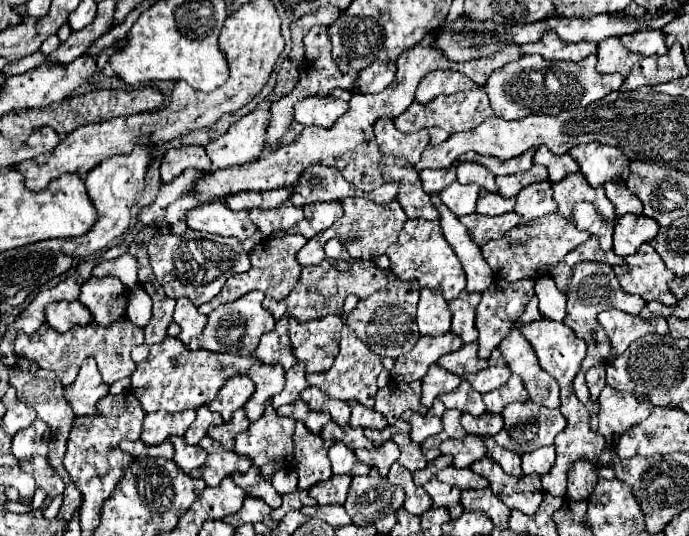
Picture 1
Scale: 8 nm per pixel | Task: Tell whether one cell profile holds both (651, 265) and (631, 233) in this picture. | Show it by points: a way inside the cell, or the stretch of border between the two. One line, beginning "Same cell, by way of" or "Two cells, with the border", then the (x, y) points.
Two cells, with the border (623, 259), (626, 258), (626, 256), (634, 255), (639, 250), (639, 247), (642, 247), (645, 243), (649, 243)

